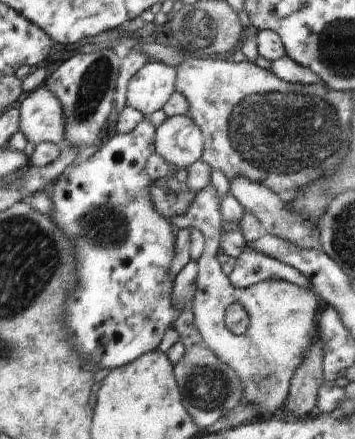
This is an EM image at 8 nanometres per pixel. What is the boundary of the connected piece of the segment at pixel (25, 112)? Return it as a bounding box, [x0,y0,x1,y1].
[17,84,65,146]

